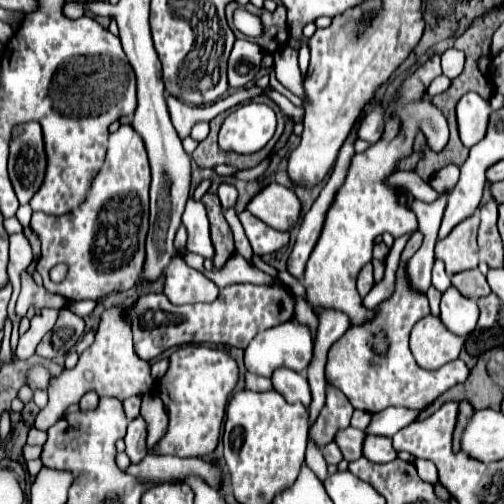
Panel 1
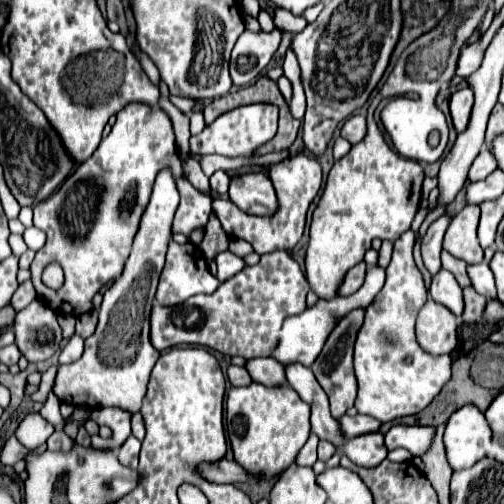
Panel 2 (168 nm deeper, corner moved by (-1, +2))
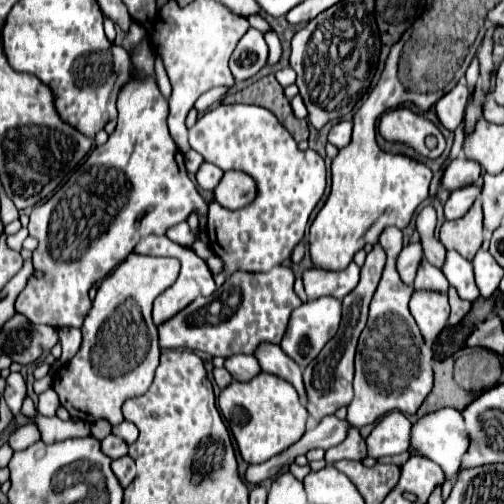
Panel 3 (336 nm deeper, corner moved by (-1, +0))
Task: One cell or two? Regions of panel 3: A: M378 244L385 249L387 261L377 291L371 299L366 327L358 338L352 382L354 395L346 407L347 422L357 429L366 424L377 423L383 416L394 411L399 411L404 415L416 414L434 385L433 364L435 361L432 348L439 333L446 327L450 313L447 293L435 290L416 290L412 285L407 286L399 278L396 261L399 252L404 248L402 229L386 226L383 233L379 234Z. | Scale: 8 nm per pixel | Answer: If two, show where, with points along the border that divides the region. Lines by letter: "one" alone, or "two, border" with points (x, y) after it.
A: two, border (414, 289), (408, 299), (407, 307), (424, 341), (432, 346)

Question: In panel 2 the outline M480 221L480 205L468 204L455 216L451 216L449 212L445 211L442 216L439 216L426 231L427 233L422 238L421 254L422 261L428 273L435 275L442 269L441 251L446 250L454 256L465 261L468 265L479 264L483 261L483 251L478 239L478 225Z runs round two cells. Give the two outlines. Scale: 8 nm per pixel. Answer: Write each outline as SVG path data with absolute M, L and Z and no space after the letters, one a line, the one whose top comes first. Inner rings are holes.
M468 204L452 217L445 231L442 248L465 261L468 265L483 261L483 251L478 239L480 205Z
M445 211L442 216L439 216L426 231L427 233L422 238L421 254L422 261L428 273L435 275L442 269L441 251L443 251L442 244L445 231L449 223L451 223L452 216L449 212Z

